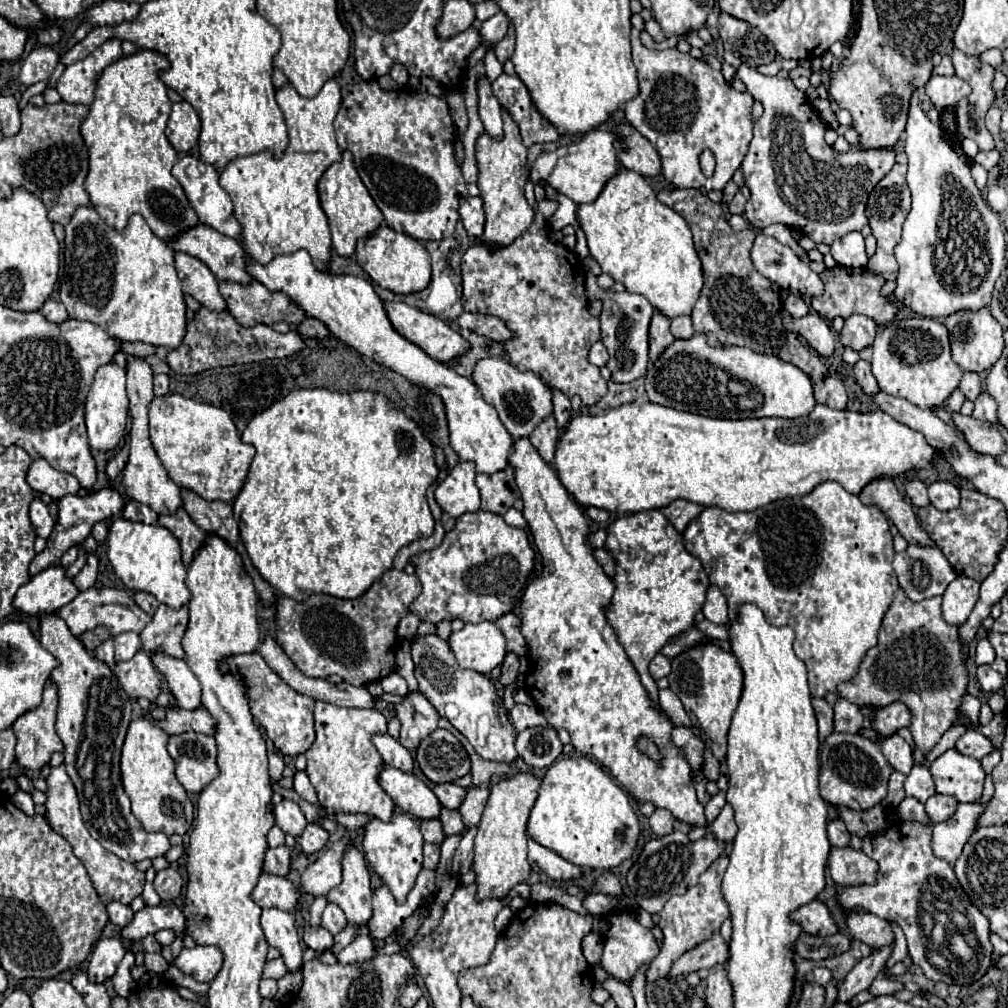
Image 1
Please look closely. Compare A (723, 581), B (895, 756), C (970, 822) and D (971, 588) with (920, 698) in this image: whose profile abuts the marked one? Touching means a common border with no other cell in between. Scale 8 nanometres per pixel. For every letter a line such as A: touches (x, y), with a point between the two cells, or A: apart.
A: touches (871, 646)
B: touches (912, 755)
C: apart
D: touches (942, 614)

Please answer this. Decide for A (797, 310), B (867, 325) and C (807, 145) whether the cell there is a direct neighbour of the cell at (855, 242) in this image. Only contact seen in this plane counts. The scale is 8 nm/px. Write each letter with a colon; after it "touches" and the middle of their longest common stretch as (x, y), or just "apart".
A: apart
B: apart
C: touches (844, 234)

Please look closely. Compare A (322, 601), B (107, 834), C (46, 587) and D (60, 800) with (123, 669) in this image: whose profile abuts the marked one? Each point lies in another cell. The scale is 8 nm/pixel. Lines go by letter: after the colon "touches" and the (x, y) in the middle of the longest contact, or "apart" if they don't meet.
A: apart
B: touches (121, 685)
C: apart
D: apart

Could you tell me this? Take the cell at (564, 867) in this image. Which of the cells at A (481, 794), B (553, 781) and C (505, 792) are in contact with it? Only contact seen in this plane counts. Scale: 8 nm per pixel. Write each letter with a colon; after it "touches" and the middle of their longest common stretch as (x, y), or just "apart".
A: apart
B: touches (556, 853)
C: touches (526, 853)

